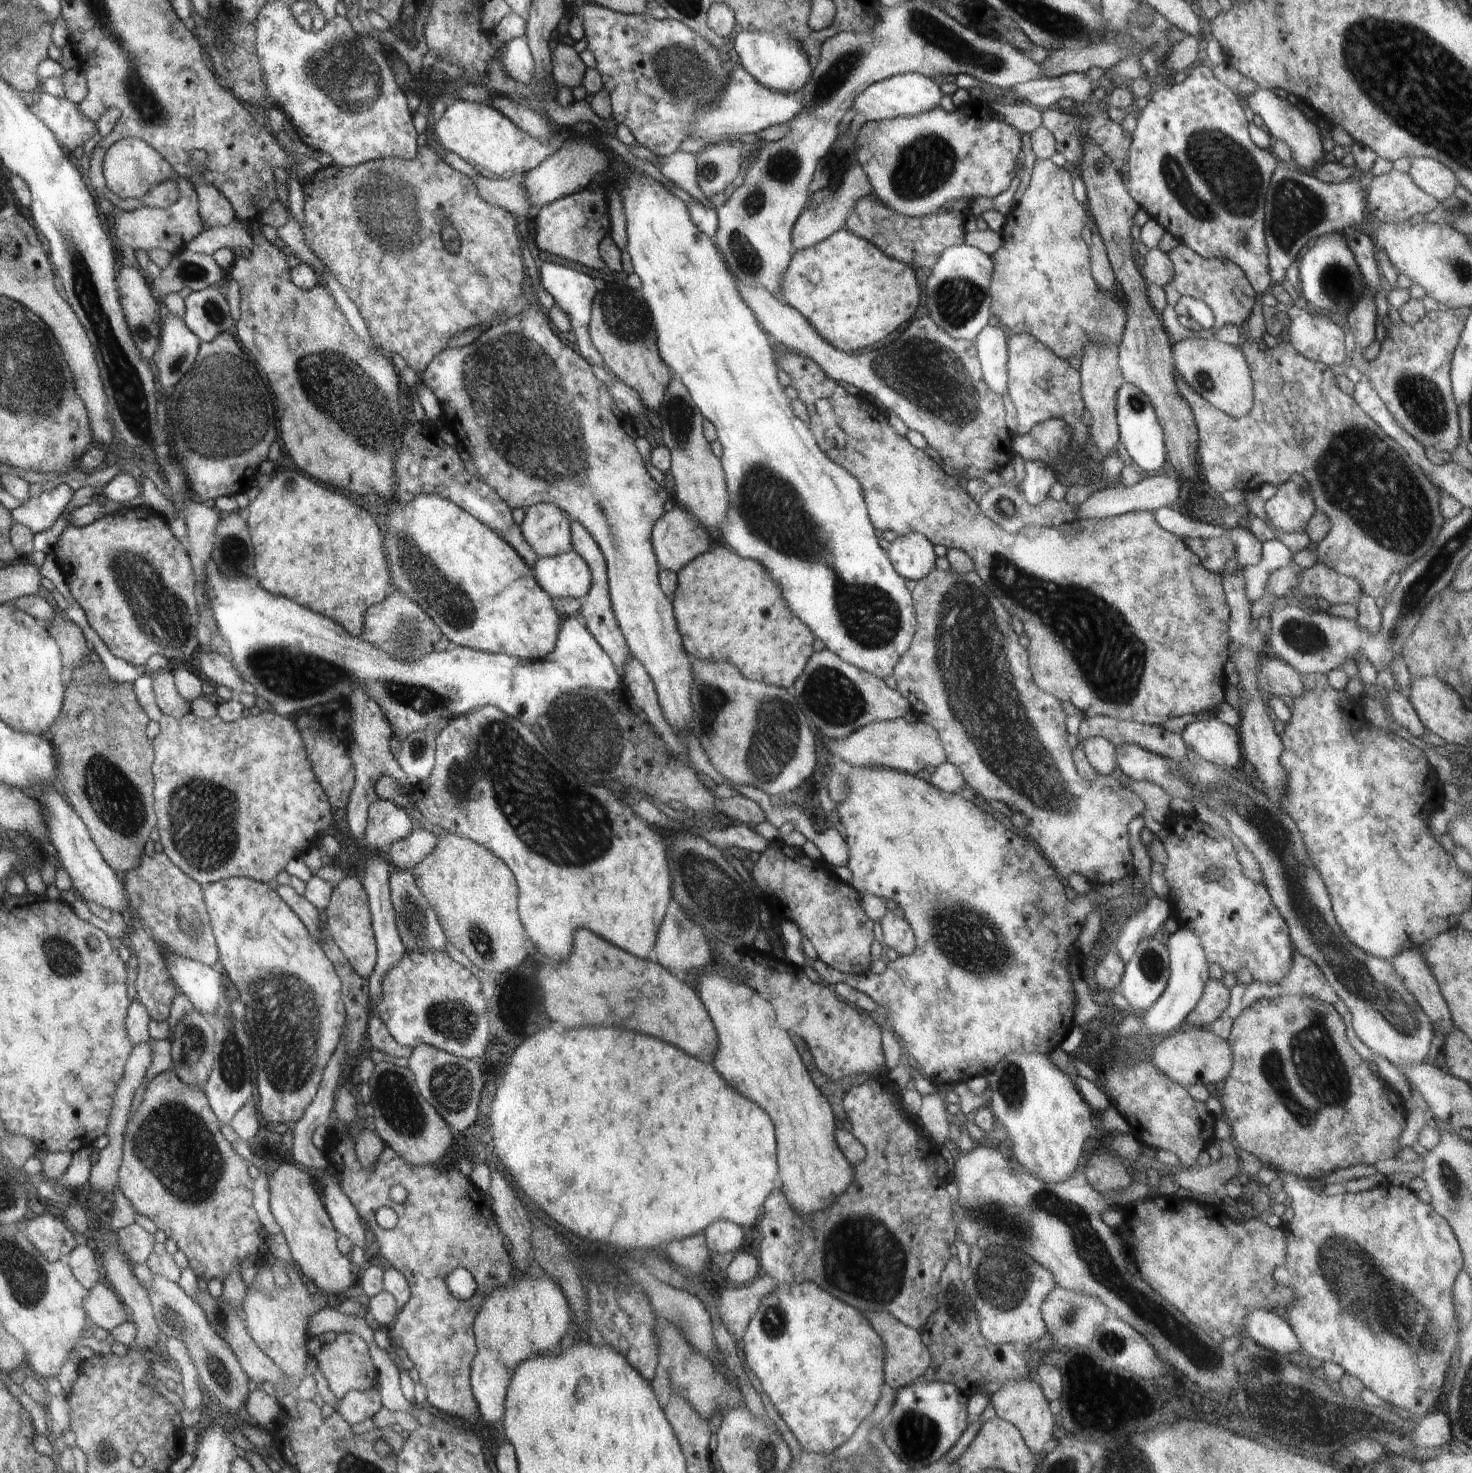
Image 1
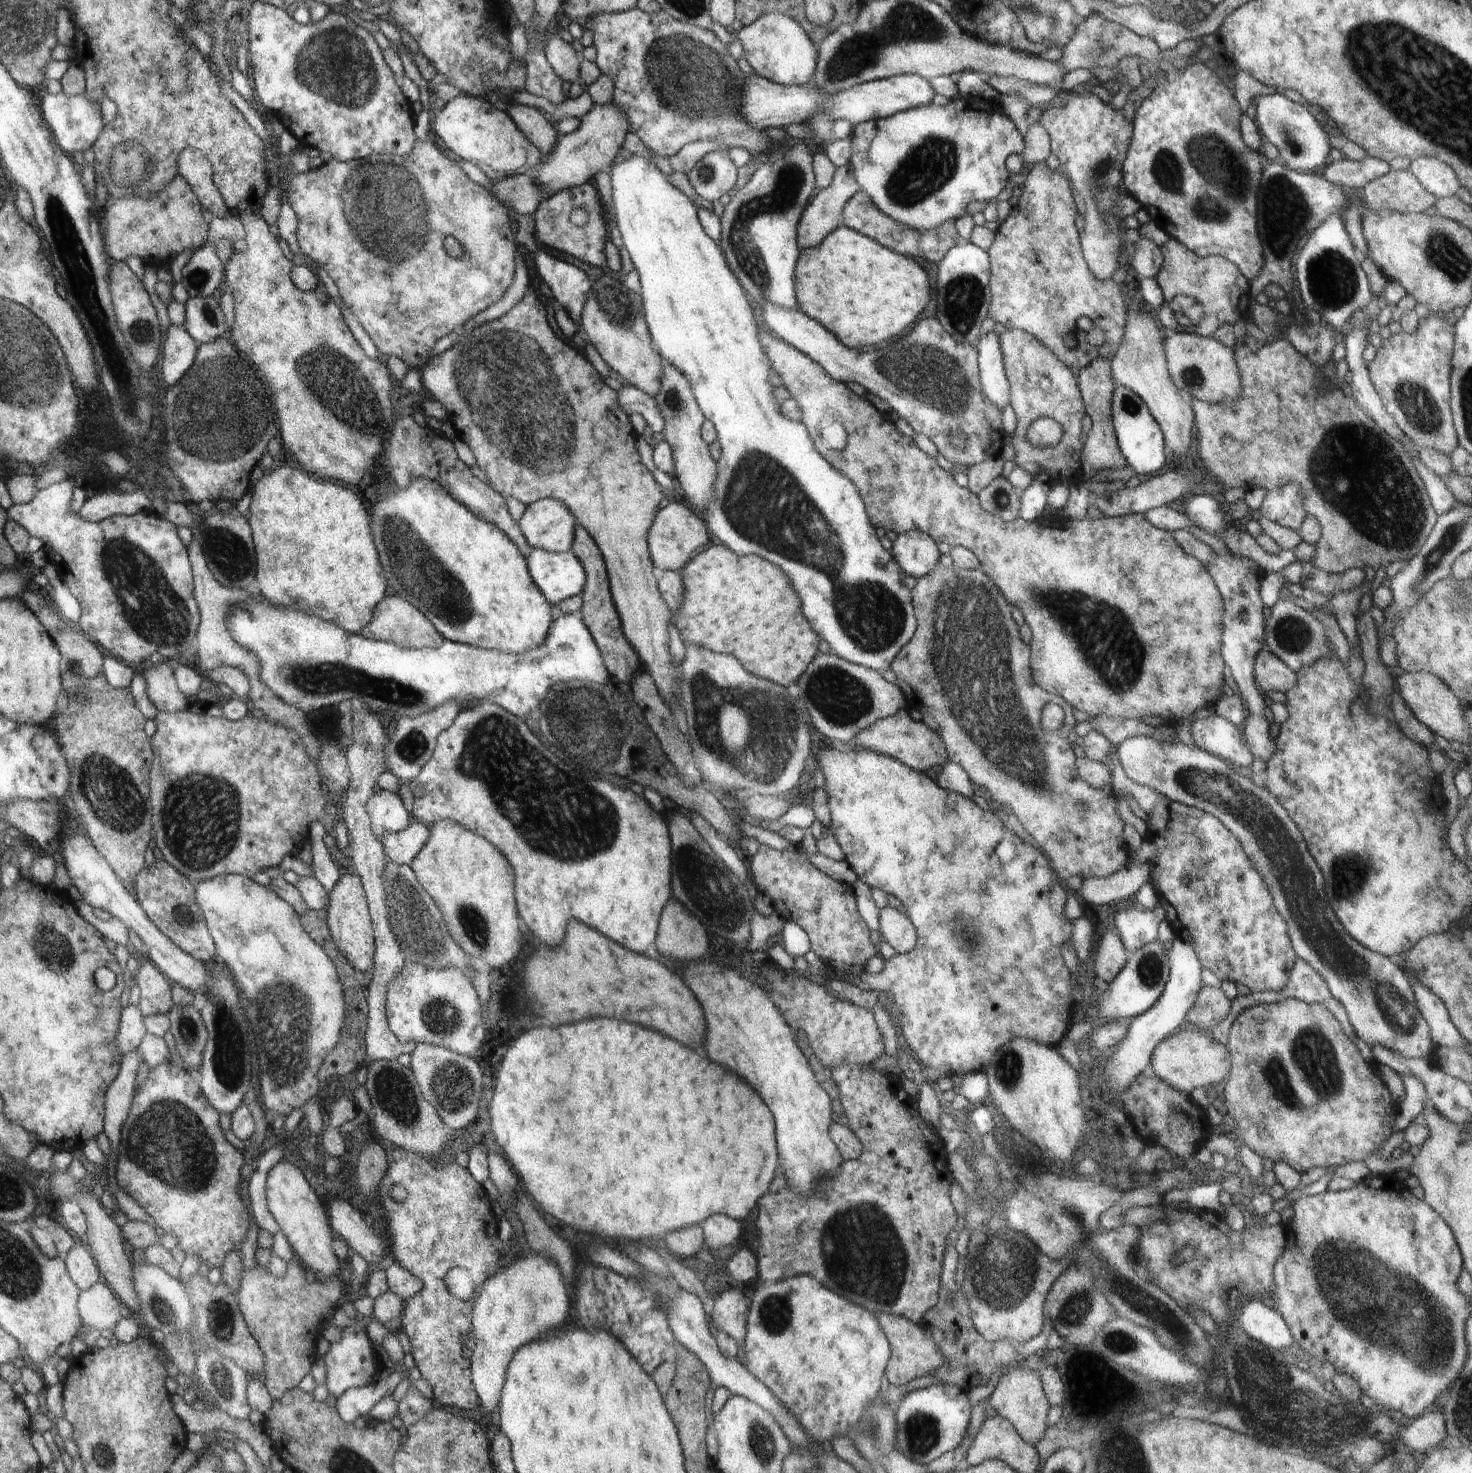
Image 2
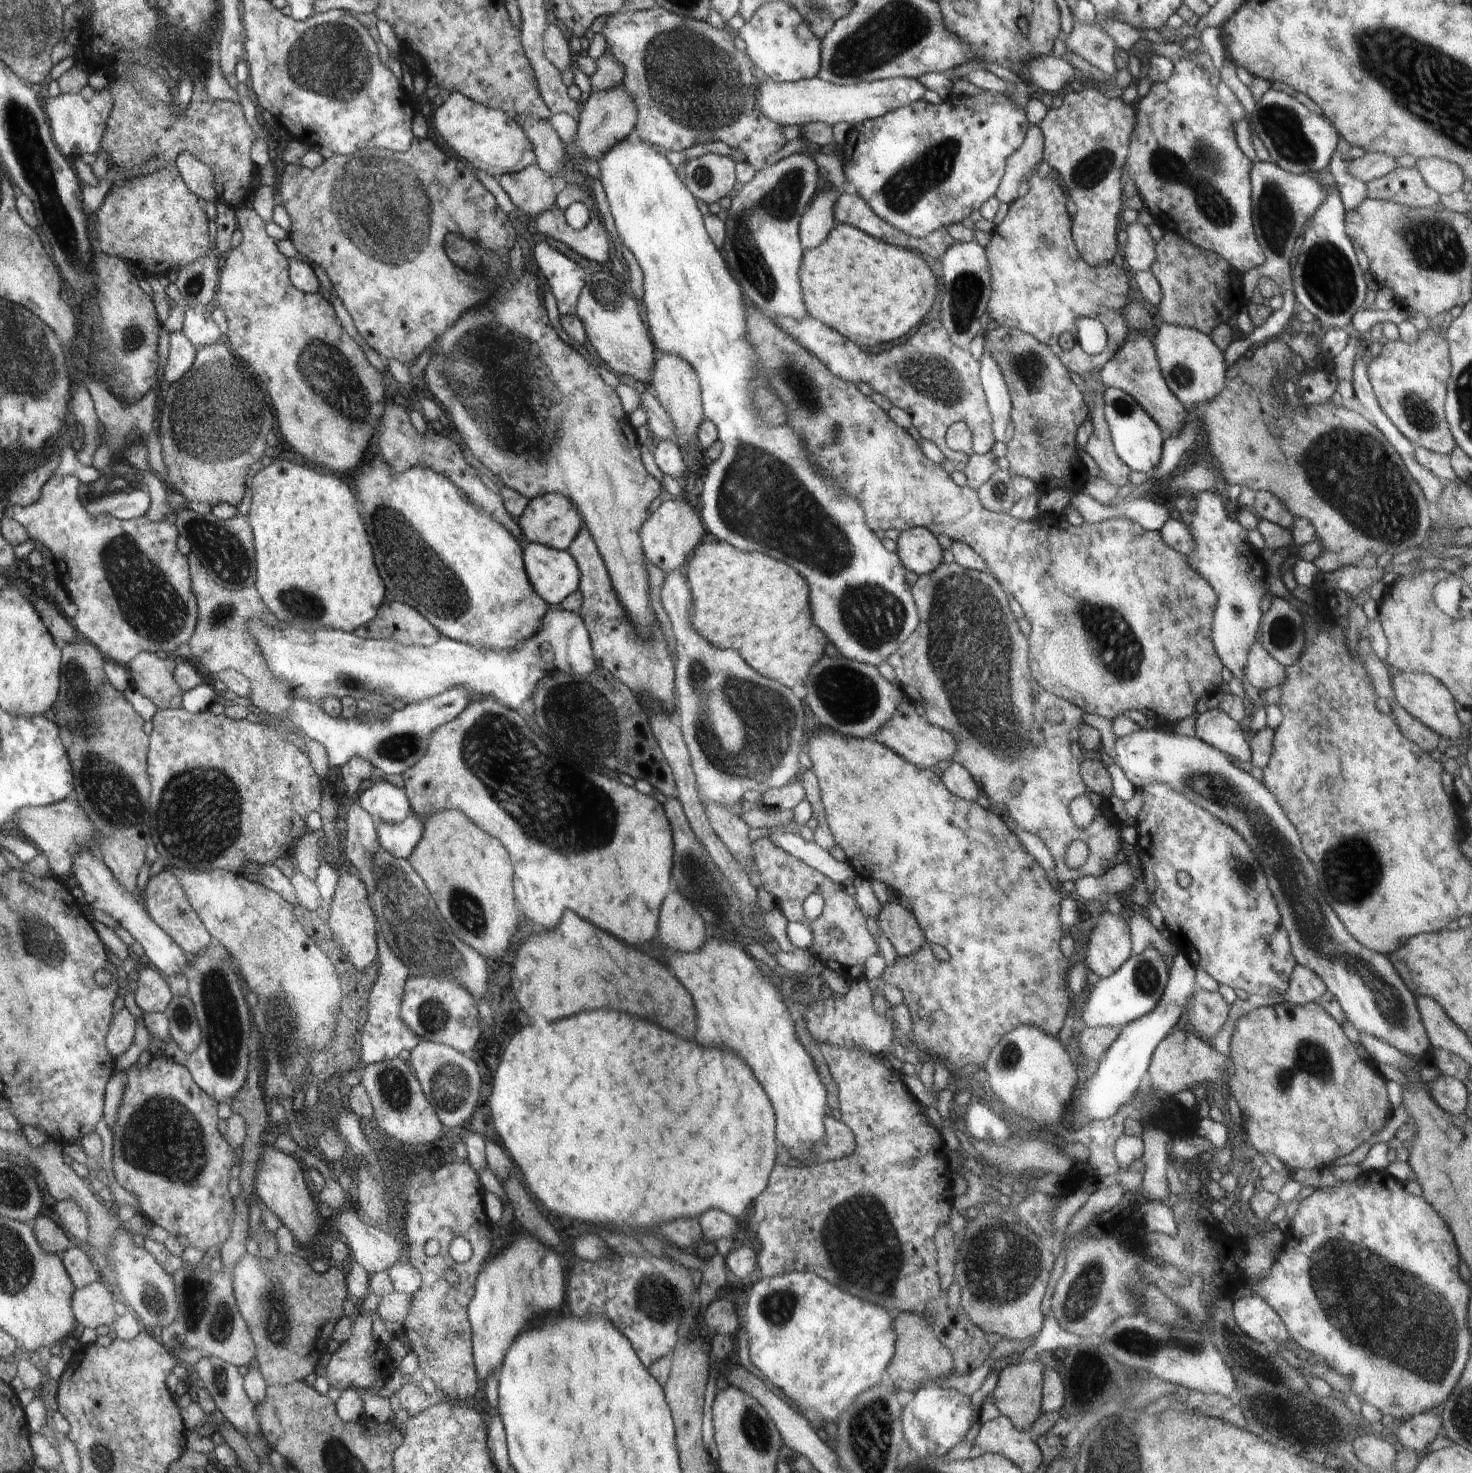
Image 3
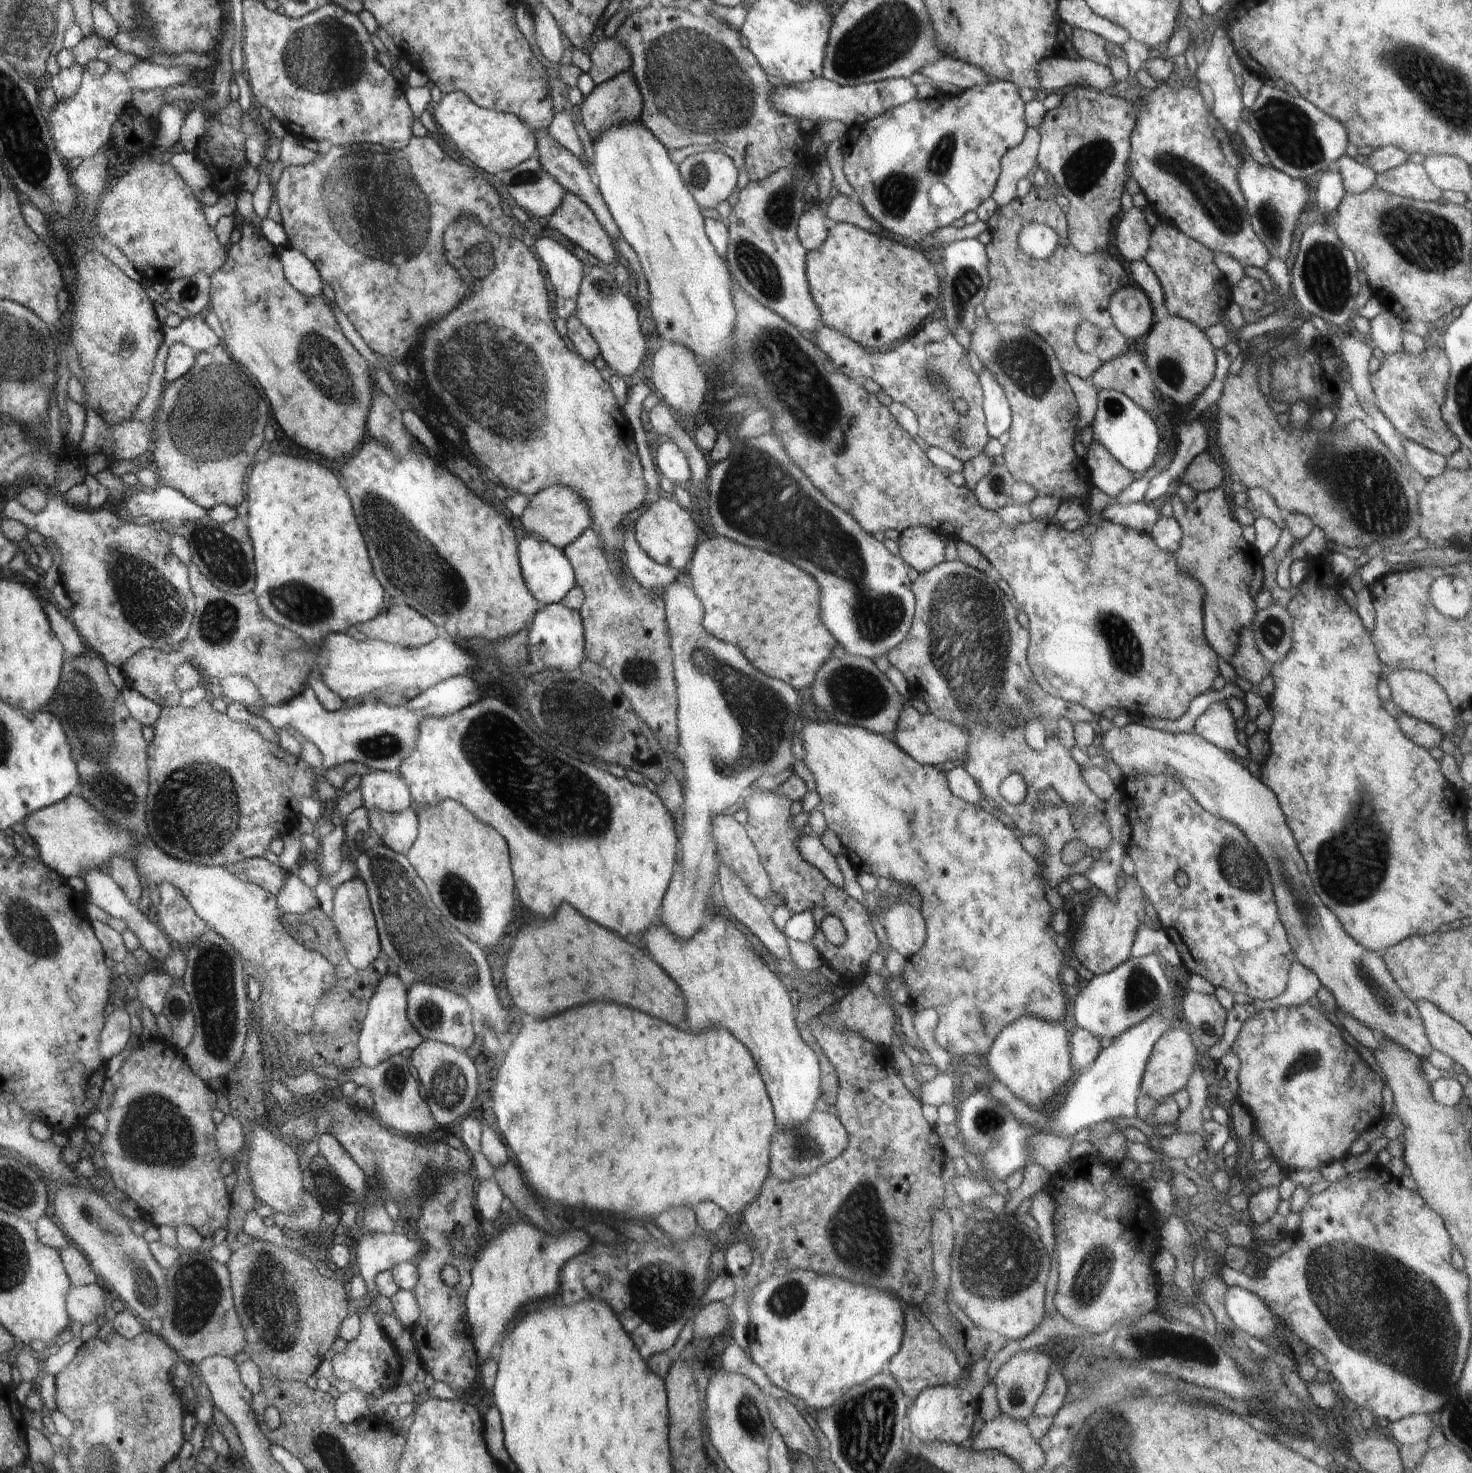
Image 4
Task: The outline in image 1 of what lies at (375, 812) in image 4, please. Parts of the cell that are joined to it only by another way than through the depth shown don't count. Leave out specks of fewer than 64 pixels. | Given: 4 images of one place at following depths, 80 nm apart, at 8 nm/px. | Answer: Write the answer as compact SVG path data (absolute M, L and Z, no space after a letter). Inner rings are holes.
M418 826L406 839L392 843L385 854L393 869L411 870L435 850L436 843L437 836L433 832Z

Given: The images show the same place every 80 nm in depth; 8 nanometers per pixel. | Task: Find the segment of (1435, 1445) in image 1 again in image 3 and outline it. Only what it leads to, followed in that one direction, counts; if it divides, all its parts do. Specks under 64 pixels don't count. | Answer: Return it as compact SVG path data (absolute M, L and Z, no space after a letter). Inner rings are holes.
M1426 1412L1405 1421L1393 1439L1400 1447L1413 1451L1424 1450L1438 1433L1443 1433L1440 1418L1434 1412Z

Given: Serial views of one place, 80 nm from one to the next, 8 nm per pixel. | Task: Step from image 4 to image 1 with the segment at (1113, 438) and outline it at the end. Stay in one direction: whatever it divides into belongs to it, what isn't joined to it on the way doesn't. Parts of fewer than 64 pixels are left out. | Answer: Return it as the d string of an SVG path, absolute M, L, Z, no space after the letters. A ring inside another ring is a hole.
M1124 383L1117 392L1116 418L1119 430L1120 449L1127 461L1133 460L1140 471L1156 472L1166 462L1165 436L1163 426L1148 395L1135 384Z

